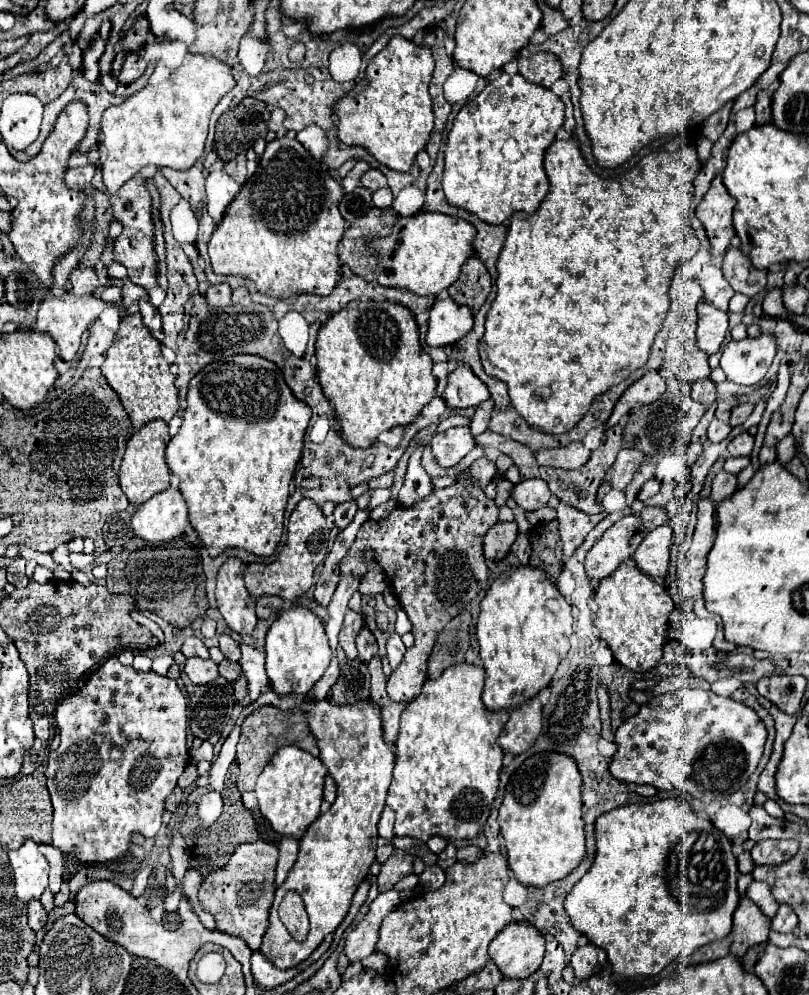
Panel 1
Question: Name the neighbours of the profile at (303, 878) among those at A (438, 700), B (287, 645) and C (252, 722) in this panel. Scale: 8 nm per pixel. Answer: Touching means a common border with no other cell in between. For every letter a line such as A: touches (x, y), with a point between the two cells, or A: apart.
A: touches (391, 776)
B: touches (287, 694)
C: touches (289, 710)

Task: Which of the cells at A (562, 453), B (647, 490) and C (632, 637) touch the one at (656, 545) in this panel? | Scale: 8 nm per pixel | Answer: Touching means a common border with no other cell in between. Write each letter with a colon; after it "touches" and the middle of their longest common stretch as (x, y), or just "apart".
A: apart
B: apart
C: touches (645, 573)

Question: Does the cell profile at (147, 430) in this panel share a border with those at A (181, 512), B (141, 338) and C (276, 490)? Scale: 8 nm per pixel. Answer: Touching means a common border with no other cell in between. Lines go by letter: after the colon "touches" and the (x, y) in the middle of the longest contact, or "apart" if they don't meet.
A: touches (153, 495)
B: touches (150, 421)
C: touches (165, 458)

